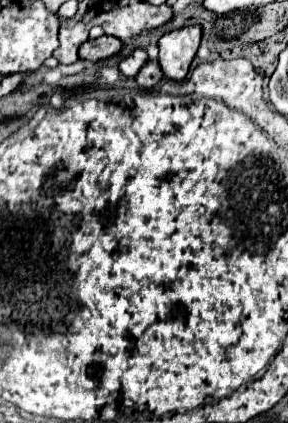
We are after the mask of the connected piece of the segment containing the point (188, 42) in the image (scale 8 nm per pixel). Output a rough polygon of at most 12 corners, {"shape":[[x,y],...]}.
{"shape":[[201,27],[159,39],[165,77],[183,81],[201,43]]}

